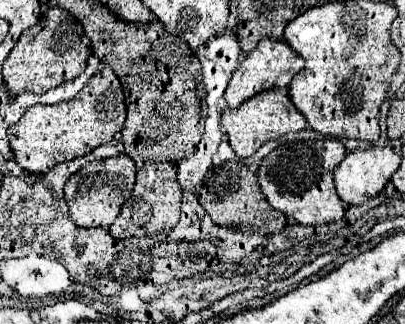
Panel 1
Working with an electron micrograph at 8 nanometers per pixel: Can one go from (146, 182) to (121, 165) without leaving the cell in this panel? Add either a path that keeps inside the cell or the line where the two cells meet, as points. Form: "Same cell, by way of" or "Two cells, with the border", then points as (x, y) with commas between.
Two cells, with the border (108, 228), (111, 228), (115, 219), (120, 215), (122, 206), (131, 198), (138, 170)

